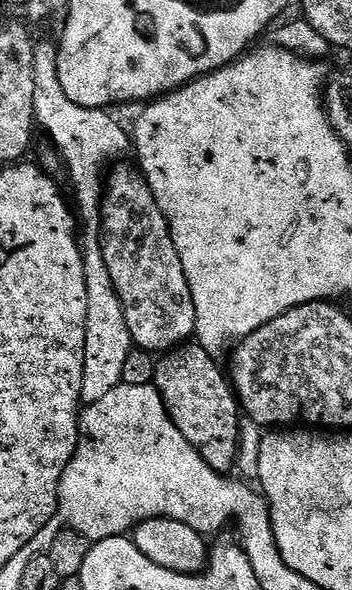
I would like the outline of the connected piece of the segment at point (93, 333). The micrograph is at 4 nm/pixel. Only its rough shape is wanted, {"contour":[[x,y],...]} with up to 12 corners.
{"contour":[[38,66],[35,115],[71,172],[87,280],[80,400],[122,384],[135,347],[100,251],[99,165],[131,145]]}

